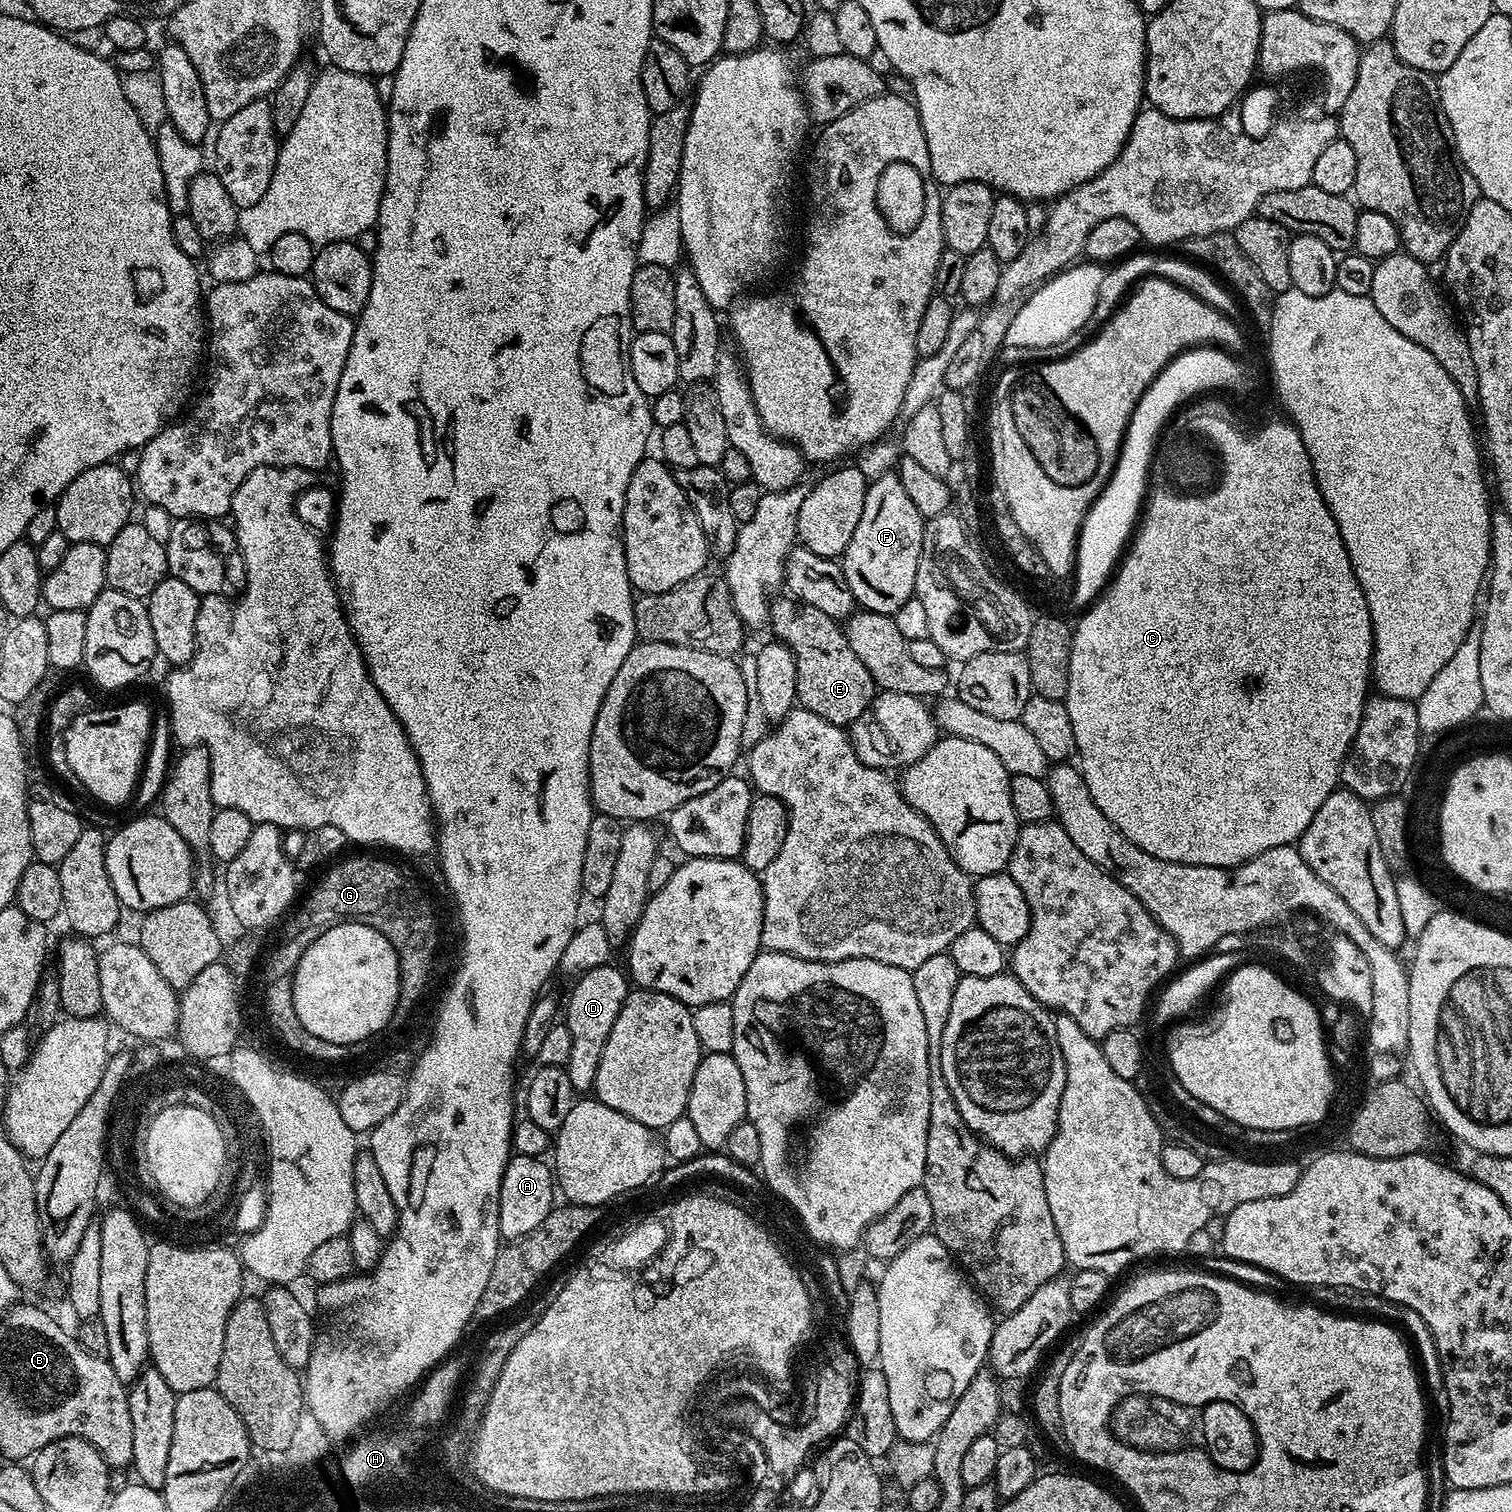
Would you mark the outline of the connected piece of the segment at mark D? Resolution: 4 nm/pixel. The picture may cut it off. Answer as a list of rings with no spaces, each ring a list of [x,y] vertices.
[[[607,963],[579,973],[575,977],[576,985],[568,996],[566,1023],[570,1030],[570,1038],[574,1038],[574,1042],[566,1069],[576,1094],[588,1094],[595,1089],[598,1062],[602,1062],[602,1050],[606,1046],[606,1038],[610,1038],[610,1030],[614,1030],[614,1022],[630,991],[629,977],[621,969],[620,973],[618,969],[612,967],[611,963]]]

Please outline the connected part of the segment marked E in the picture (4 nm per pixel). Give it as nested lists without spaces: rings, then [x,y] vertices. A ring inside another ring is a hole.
[[[779,598],[771,601],[768,609],[770,629],[777,641],[788,645],[794,654],[796,663],[796,699],[799,707],[818,714],[818,718],[826,718],[826,722],[834,722],[841,726],[851,726],[853,722],[872,706],[872,700],[878,695],[878,689],[870,670],[862,666],[862,658],[850,650],[850,642],[844,637],[843,627],[830,614],[824,614],[817,607],[797,602],[792,598]]]

